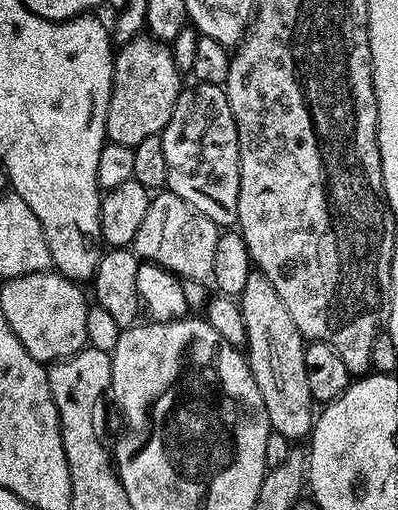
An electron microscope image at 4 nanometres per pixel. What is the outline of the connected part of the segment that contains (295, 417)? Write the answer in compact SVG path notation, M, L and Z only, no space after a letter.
M252 273L238 301L242 320L246 320L246 357L266 404L269 427L290 440L307 439L314 425L314 403L310 383L306 381L305 337L290 312L286 312L286 304L282 304L278 292L274 292L274 284L264 274Z

